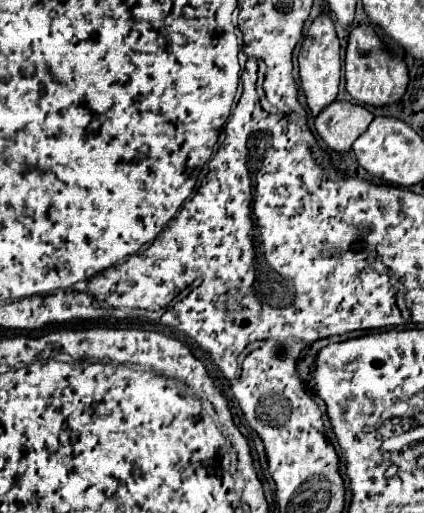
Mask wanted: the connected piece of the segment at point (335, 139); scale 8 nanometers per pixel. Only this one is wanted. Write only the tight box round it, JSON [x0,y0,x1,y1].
[315,102,373,154]

